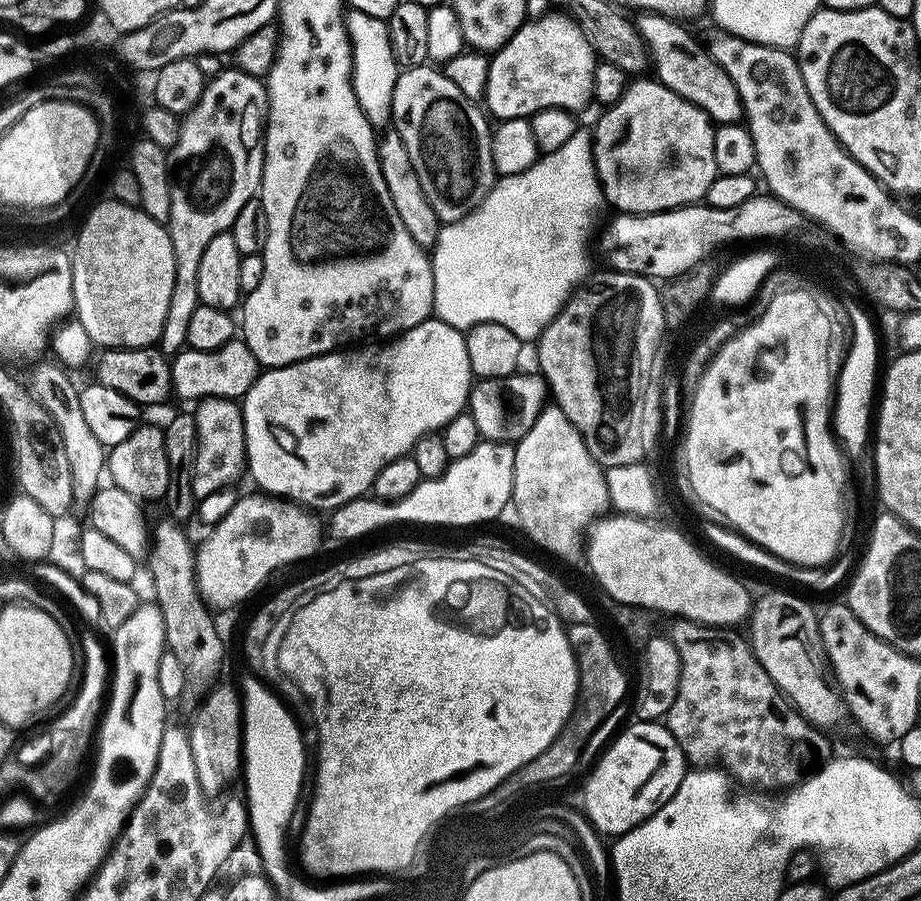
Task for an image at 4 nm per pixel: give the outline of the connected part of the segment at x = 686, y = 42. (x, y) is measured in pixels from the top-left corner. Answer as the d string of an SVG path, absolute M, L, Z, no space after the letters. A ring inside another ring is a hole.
M640 12L637 17L634 25L644 41L651 67L656 67L655 79L674 90L674 94L701 108L717 125L737 123L742 116L738 90L734 82L730 82L726 70L722 70L722 66L718 66L718 62L710 58L707 47L701 41L699 44L680 25L683 23L677 22L673 17L662 16L659 12Z

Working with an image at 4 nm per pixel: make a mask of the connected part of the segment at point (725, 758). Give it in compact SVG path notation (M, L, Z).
M691 622L677 625L670 632L670 639L679 652L680 682L674 706L670 706L666 717L666 726L670 734L674 734L689 765L696 768L719 766L741 785L756 790L787 790L805 779L809 770L829 759L828 740L824 737L827 735L821 729L812 727L786 697L778 694L776 683L758 662L751 643L736 633L739 631L709 628Z

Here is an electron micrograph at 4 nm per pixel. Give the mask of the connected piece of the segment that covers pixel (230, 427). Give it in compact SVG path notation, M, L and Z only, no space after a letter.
M209 398L195 405L194 415L198 426L198 446L196 463L192 466L192 492L197 501L202 501L220 488L235 485L235 480L245 475L244 409L236 400Z

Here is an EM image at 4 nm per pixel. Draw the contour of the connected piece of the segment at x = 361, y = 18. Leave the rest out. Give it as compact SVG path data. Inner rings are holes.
M352 10L344 16L344 25L348 28L348 40L352 44L352 85L358 106L362 106L373 128L383 129L392 117L392 99L398 75L387 23L378 18L370 18L370 14Z

